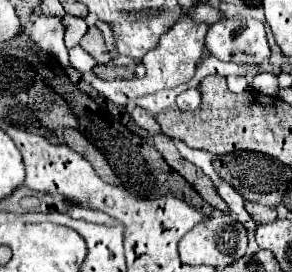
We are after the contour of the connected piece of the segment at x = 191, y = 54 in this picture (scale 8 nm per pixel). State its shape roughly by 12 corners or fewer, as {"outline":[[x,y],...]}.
{"outline":[[176,21],[144,55],[146,75],[92,79],[108,101],[174,89],[194,77],[208,25]]}

